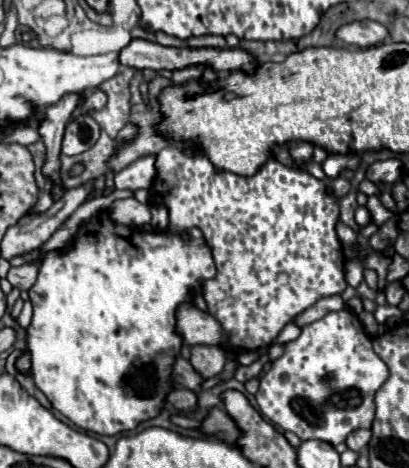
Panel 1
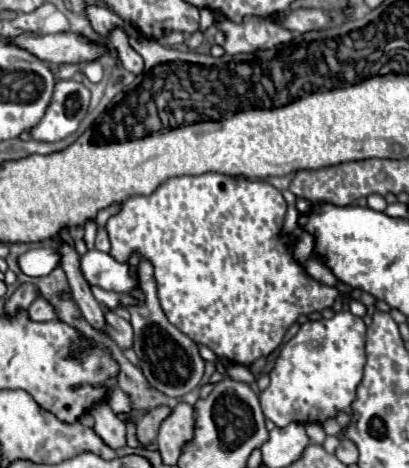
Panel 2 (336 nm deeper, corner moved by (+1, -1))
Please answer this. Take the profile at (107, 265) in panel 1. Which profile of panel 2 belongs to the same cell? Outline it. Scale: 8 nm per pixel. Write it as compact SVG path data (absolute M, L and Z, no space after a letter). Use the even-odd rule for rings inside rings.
M107 401L93 405L89 413L95 417L95 433L103 439L105 445L111 449L125 447L125 423L117 419Z

